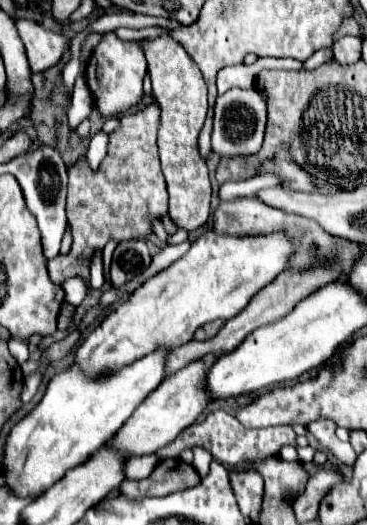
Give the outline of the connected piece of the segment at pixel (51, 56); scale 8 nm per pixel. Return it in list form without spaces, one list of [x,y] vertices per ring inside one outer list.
[[[18,19],[16,29],[26,47],[32,73],[40,73],[54,67],[62,59],[62,55],[70,49],[70,37],[48,31],[36,21]]]

